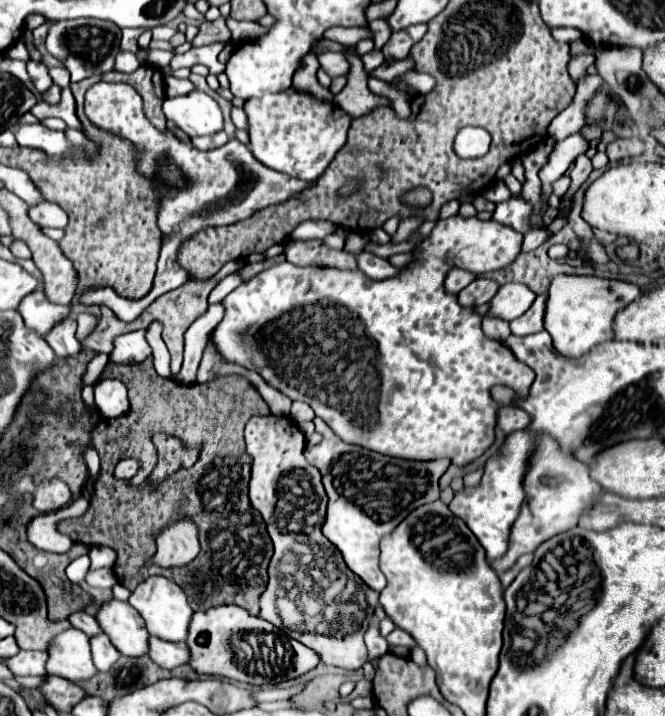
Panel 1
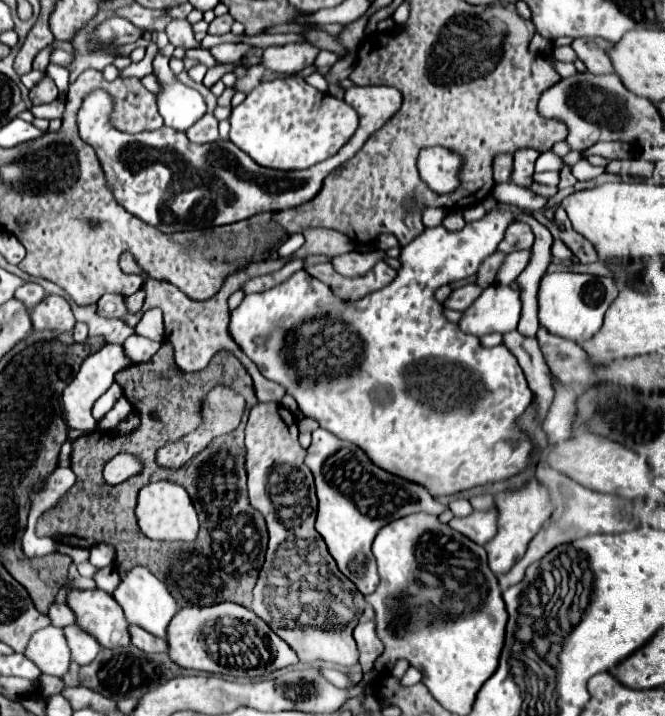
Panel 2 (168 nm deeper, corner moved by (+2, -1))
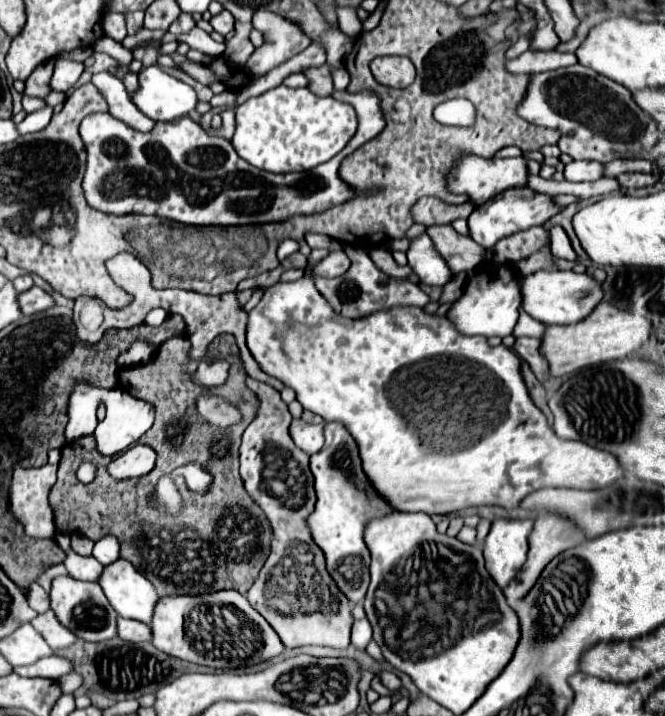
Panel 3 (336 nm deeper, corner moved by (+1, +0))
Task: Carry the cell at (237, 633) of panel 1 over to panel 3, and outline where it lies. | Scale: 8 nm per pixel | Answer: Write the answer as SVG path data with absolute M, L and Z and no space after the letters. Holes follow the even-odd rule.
M222 590L208 596L162 598L154 612L152 644L174 658L214 670L254 666L272 660L286 650L274 628L250 606L246 596L236 590ZM200 606L206 606L206 610L196 610Z

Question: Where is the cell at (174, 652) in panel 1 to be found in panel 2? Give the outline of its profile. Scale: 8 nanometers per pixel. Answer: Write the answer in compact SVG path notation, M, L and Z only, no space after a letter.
M129 625L129 635L131 635L131 645L139 647L141 651L147 653L165 653L165 639L159 639L145 629L137 625Z

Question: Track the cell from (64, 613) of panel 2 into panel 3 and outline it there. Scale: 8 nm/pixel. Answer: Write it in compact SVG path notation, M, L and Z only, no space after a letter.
M32 584L30 590L26 592L26 596L28 596L30 606L32 606L38 614L44 614L44 612L50 610L50 596L48 596L48 592L46 592L40 584Z

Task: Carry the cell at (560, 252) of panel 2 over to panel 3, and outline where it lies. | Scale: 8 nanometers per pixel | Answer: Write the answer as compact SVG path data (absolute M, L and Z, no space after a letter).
M554 226L550 230L550 248L554 258L564 258L564 260L576 260L576 252L566 236L566 232L562 230L562 226Z

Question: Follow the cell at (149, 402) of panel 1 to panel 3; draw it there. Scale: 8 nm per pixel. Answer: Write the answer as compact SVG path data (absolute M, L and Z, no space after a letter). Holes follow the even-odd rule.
M222 334L212 344L212 360L226 360L230 370L228 380L214 388L214 392L240 404L242 422L232 428L204 426L194 410L196 396L204 392L204 388L198 388L198 384L192 380L196 366L188 360L186 348L180 348L180 338L182 336L164 342L148 364L118 370L118 380L128 382L126 390L134 398L154 402L154 426L138 440L138 444L146 444L158 454L154 470L142 478L112 480L112 476L106 472L106 464L112 458L102 456L96 450L94 436L82 436L74 442L68 442L62 448L58 482L48 496L50 508L54 512L54 526L62 534L82 532L94 542L106 534L114 534L122 546L120 558L132 562L138 572L142 572L154 586L158 586L160 596L198 596L218 590L238 590L240 594L248 594L248 588L254 584L270 554L272 538L268 518L260 506L252 502L238 474L240 438L256 414L258 398L246 386L246 372L234 336ZM84 462L92 462L98 468L96 478L90 484L82 484L76 478L76 470ZM182 462L206 462L210 474L214 474L214 486L210 488L210 494L194 498L186 486L178 486L186 504L180 516L166 516L150 510L146 496L154 482L162 474L174 470L174 466L182 466Z

